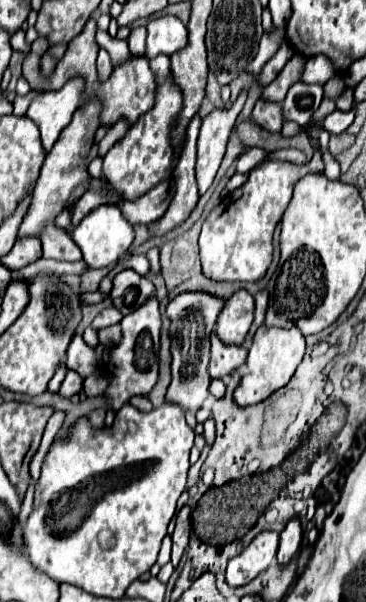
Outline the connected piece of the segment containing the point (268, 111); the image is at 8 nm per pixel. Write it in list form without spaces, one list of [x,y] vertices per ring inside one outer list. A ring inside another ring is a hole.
[[[259,98],[255,102],[251,116],[259,126],[263,126],[265,130],[271,130],[271,132],[279,132],[281,126],[283,126],[281,106],[277,102],[271,102],[271,100],[265,100],[265,98]]]

